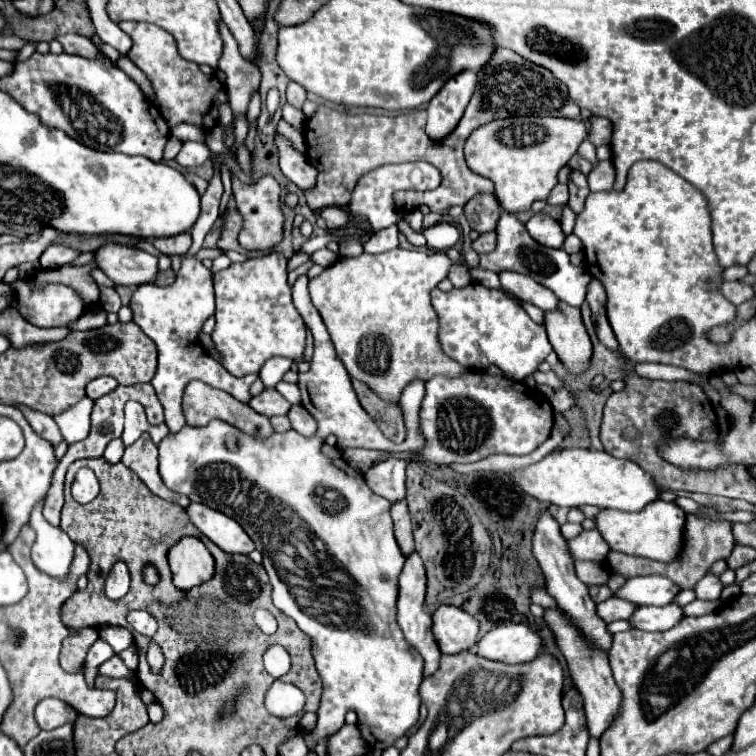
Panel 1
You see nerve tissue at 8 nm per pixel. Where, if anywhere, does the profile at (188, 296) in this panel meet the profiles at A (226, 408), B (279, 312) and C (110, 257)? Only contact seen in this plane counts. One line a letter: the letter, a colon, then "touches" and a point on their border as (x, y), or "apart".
A: touches (209, 385)
B: touches (232, 373)
C: touches (145, 283)

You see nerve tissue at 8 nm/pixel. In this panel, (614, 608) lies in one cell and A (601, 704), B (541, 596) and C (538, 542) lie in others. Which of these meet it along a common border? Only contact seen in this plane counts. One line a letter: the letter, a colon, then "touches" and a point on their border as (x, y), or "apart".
A: apart
B: apart
C: touches (599, 616)

